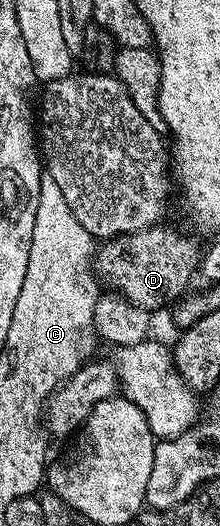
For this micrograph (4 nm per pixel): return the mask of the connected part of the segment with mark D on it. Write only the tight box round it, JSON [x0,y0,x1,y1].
[95,224,202,312]

